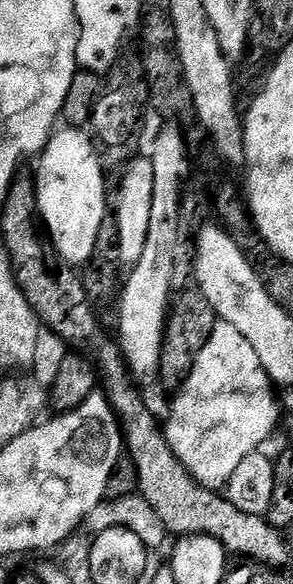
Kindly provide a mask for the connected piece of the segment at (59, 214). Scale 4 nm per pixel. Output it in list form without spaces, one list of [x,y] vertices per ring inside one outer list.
[[[79,128],[61,130],[52,133],[47,141],[38,159],[39,171],[34,171],[33,177],[39,201],[39,216],[56,254],[66,265],[79,268],[90,262],[93,248],[97,244],[97,232],[101,232],[101,220],[105,220],[109,213],[107,176],[92,135]]]

